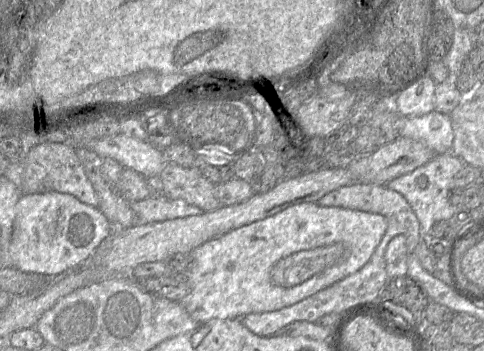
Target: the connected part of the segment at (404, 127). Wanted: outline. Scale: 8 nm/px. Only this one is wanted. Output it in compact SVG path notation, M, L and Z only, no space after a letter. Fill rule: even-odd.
M437 111L401 118L400 136L425 143L435 154L452 150L454 132L450 115Z

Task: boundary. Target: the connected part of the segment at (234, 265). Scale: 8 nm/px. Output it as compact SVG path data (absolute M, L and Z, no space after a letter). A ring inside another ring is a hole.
M301 203L288 207L271 217L215 237L191 251L189 253L191 258L189 275L192 280L192 290L179 303L197 323L205 323L213 319L241 319L249 314L273 312L289 307L360 270L372 257L386 230L387 219L376 213L342 207L324 207L318 205L318 203Z

